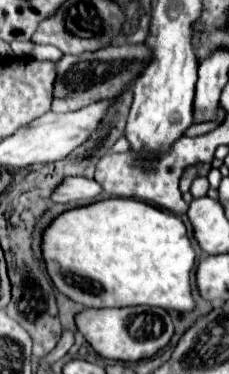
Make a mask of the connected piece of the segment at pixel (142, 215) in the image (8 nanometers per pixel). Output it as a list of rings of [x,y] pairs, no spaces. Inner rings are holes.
[[[108,198],[62,212],[44,232],[42,256],[54,286],[86,308],[122,308],[140,304],[178,312],[190,312],[196,308],[190,286],[196,252],[188,240],[186,226],[176,214],[146,202]]]

